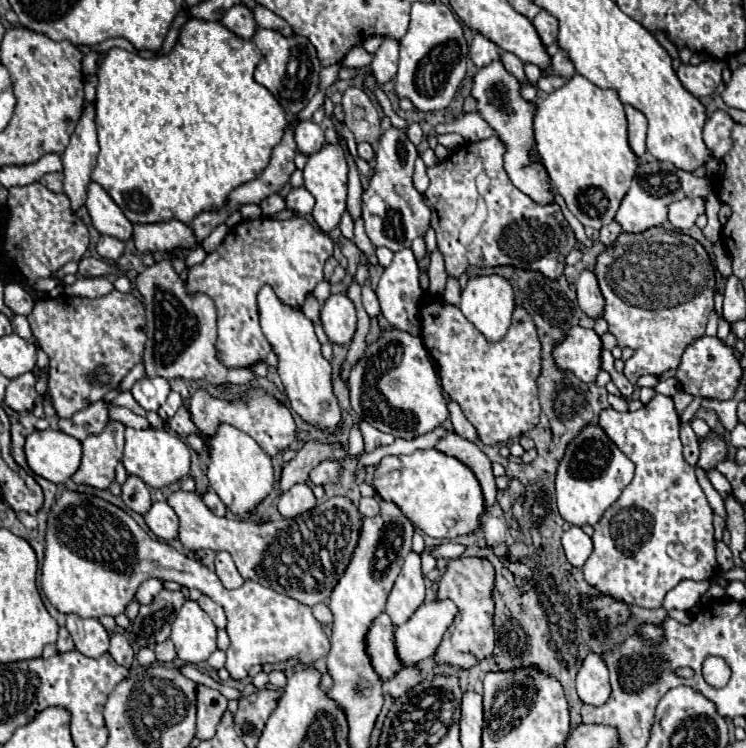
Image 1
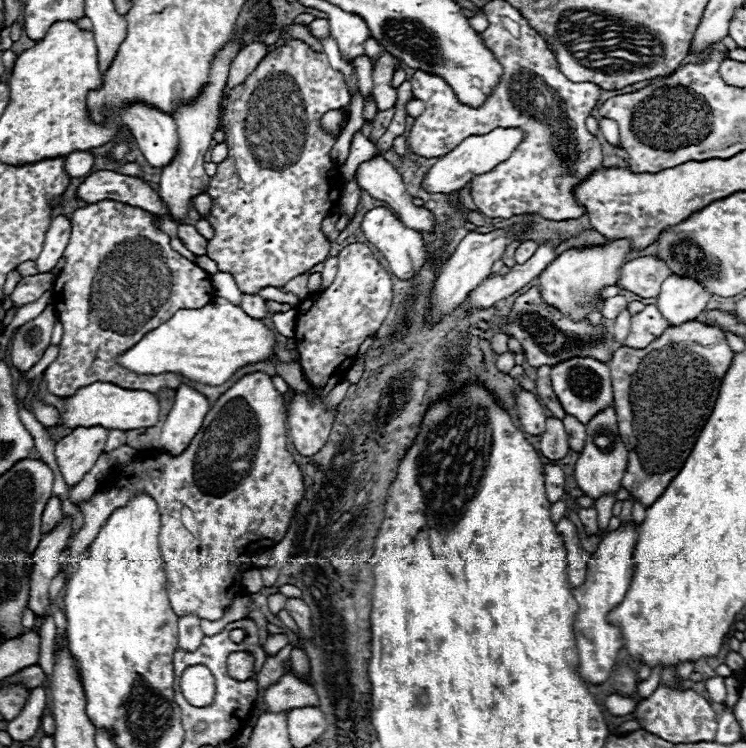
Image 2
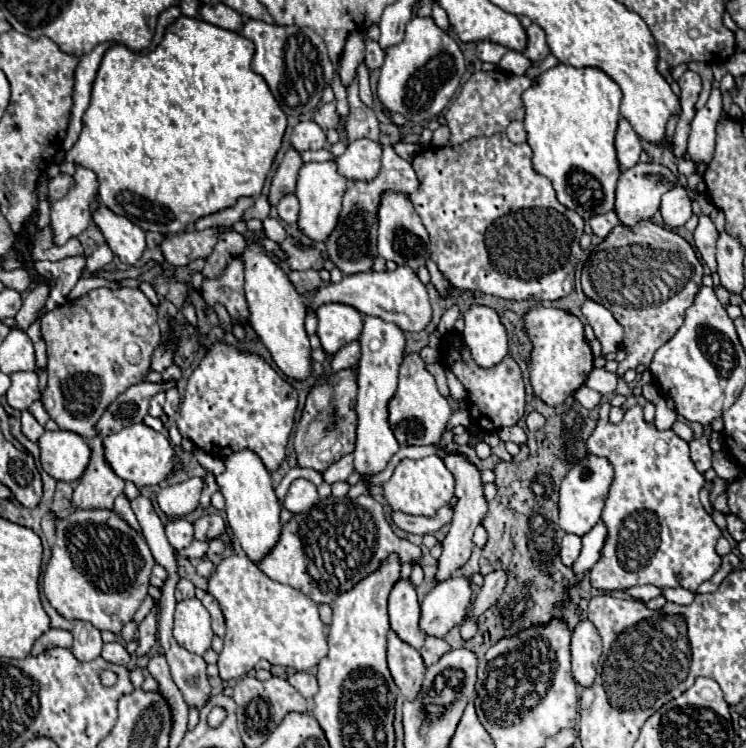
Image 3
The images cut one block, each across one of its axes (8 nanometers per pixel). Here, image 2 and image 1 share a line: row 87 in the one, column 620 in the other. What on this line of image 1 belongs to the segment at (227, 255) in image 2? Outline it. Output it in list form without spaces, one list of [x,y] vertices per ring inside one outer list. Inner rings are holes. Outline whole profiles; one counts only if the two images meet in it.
[[[660,226],[640,234],[624,232],[610,248],[606,248],[606,252],[598,256],[594,272],[606,300],[604,320],[608,322],[608,330],[616,336],[620,348],[630,346],[634,350],[634,356],[626,360],[624,376],[636,384],[636,380],[644,374],[664,374],[668,370],[676,370],[686,348],[694,340],[702,338],[708,316],[714,312],[716,276],[704,246],[682,232],[666,230]]]

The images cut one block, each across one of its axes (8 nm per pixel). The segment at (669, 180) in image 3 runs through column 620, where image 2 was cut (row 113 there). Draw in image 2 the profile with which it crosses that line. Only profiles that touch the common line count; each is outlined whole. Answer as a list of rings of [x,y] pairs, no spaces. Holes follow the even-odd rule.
[[[234,36],[228,44],[224,44],[224,48],[216,54],[214,62],[210,64],[210,80],[208,84],[202,88],[202,92],[198,94],[198,98],[190,104],[180,104],[178,110],[174,112],[174,122],[176,122],[176,130],[178,130],[178,152],[174,156],[174,160],[162,168],[162,176],[160,176],[160,198],[166,202],[170,214],[178,220],[186,216],[186,208],[188,202],[192,200],[192,196],[202,194],[206,190],[208,184],[208,174],[204,172],[204,154],[210,148],[212,140],[214,140],[214,132],[220,126],[220,116],[222,116],[222,104],[224,104],[224,90],[226,90],[226,82],[228,82],[228,74],[230,74],[230,64],[236,58],[236,54],[240,52],[240,44],[242,38]]]

